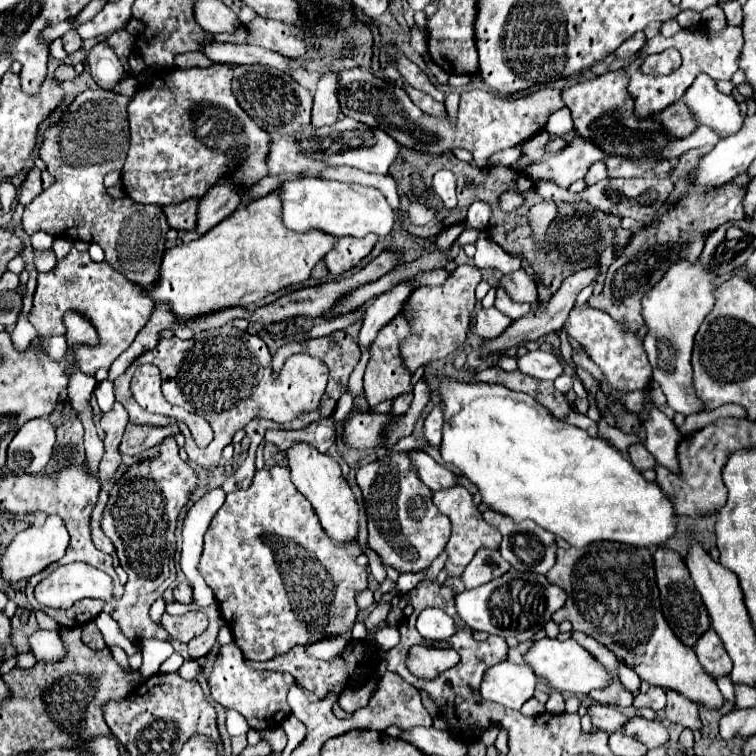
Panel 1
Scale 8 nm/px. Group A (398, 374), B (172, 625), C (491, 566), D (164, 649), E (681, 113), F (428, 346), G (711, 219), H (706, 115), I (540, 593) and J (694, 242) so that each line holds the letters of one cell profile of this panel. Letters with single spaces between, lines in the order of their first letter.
A
B
C
D
E
F
G J
H
I

